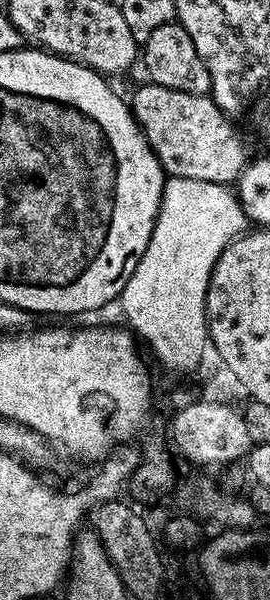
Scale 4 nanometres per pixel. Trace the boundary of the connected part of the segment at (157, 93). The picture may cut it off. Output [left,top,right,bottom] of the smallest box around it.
[131,85,251,183]

